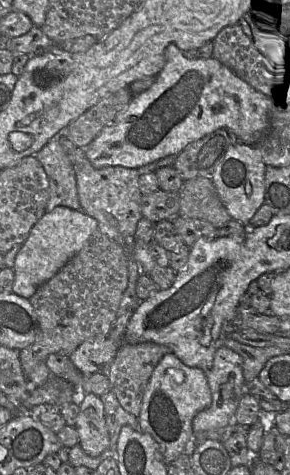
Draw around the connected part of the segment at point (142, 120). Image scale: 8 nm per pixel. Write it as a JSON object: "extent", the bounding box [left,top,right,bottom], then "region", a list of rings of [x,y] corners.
{"extent":[85,43,274,169],"region":[[[173,43],[169,44],[166,47],[165,59],[165,65],[160,71],[160,73],[157,75],[154,83],[144,92],[138,94],[137,96],[133,96],[130,103],[117,114],[117,116],[111,123],[109,123],[103,128],[99,132],[99,134],[93,139],[90,145],[85,148],[85,156],[94,168],[101,169],[104,167],[115,166],[125,168],[139,168],[168,156],[177,156],[191,143],[202,139],[203,137],[213,133],[218,129],[230,129],[238,136],[240,141],[246,144],[250,144],[252,146],[257,146],[269,132],[272,126],[272,112],[274,108],[274,100],[256,91],[246,81],[237,76],[231,69],[222,64],[220,61],[218,61],[214,57],[209,59],[189,60],[184,57],[183,51],[181,51]]]}

